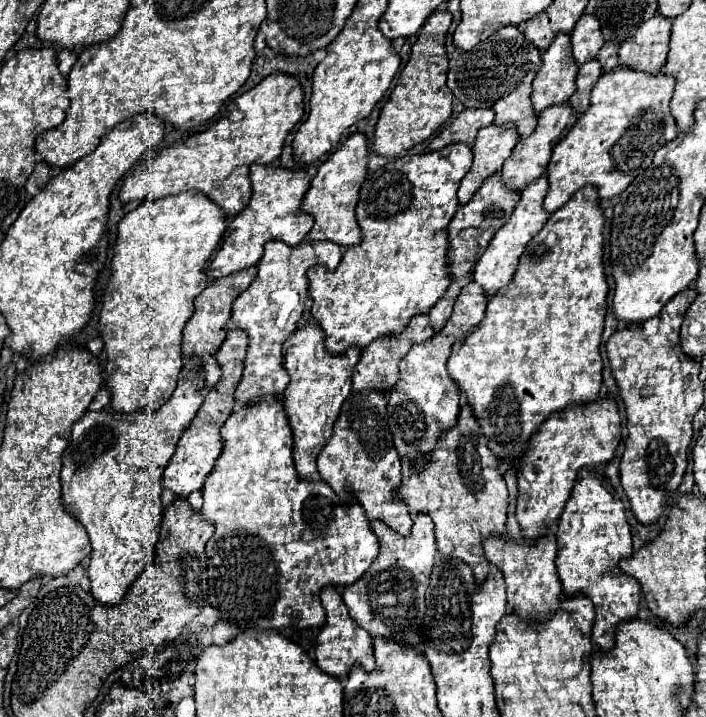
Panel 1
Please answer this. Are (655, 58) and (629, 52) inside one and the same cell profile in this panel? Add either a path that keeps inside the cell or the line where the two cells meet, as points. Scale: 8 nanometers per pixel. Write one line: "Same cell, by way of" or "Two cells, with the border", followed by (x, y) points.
Same cell, by way of (653, 66)

